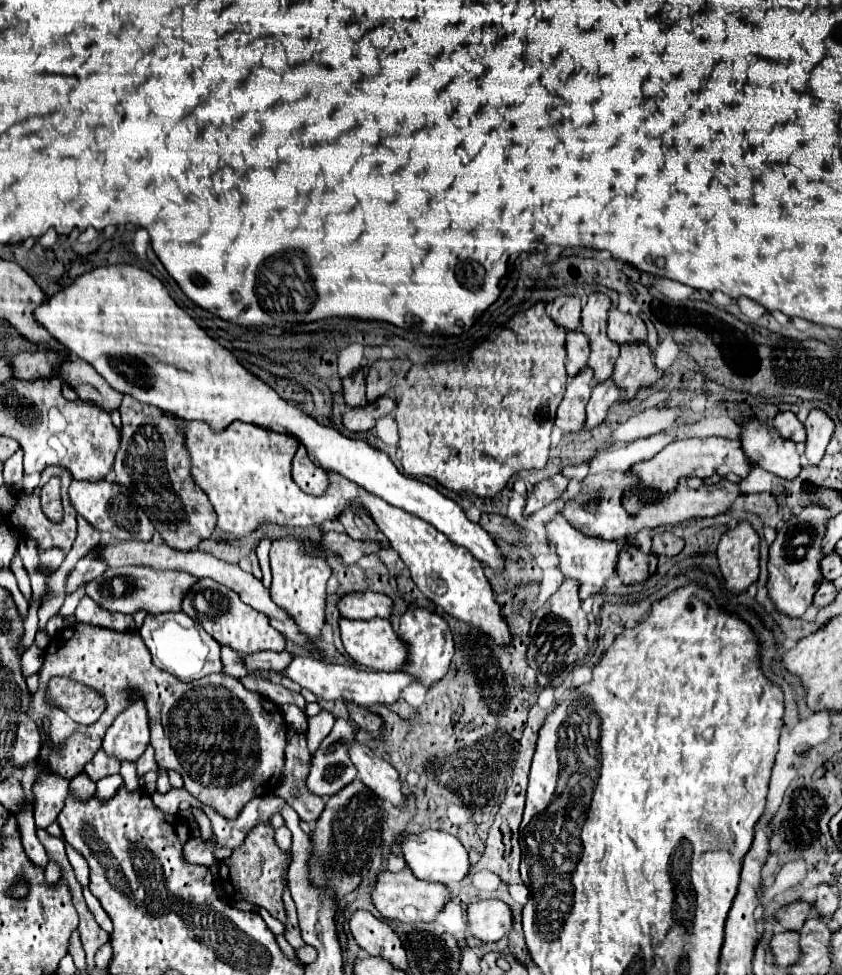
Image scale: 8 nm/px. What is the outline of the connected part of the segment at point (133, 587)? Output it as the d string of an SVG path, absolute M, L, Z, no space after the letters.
M117 567L107 569L101 577L89 581L87 595L109 611L135 613L139 609L145 609L147 613L155 615L165 611L181 611L179 603L195 583L197 583L195 575L187 575L185 571L155 571L151 567Z

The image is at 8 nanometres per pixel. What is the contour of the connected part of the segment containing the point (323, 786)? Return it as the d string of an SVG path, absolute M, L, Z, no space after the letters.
M337 719L311 759L305 787L315 795L333 795L355 779L357 771L345 751L345 719Z

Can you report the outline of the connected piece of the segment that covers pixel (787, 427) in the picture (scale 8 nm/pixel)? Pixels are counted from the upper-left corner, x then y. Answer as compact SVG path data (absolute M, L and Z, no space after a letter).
M791 411L779 413L779 415L773 419L773 427L781 433L781 437L785 437L785 439L793 439L795 443L807 439L807 433L805 433L803 423L801 423L801 421L797 419L797 415L791 413Z

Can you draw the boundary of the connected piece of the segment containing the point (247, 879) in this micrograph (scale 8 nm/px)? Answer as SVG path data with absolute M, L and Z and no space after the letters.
M259 825L259 827L251 829L245 843L239 849L235 849L231 857L227 857L219 863L219 867L225 871L225 877L221 877L221 887L229 899L259 905L259 907L267 909L281 923L287 923L287 913L285 913L285 905L283 905L281 897L287 887L283 875L285 875L289 863L291 863L291 851L279 849L279 845L275 843L275 837L273 837L273 827Z

